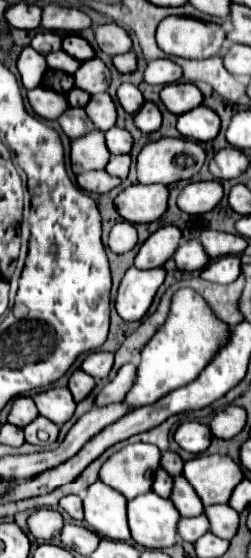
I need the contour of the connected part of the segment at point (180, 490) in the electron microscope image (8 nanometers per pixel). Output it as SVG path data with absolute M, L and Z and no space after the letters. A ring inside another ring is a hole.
M182 475L174 477L174 489L170 501L176 505L182 517L198 517L204 511L204 505L200 505L200 497L192 493L192 487L188 485L188 481L184 481Z

